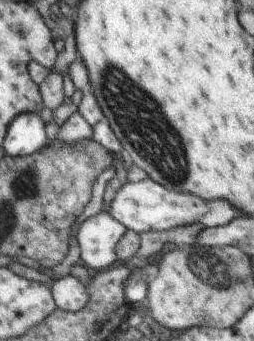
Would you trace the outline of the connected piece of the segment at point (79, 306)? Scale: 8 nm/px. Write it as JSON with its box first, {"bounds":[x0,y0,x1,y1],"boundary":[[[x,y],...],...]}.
{"bounds":[51,276,90,312],"boundary":[[[67,276],[53,281],[51,291],[54,292],[55,303],[58,303],[59,309],[67,312],[83,310],[90,299],[87,286],[74,276]]]}

